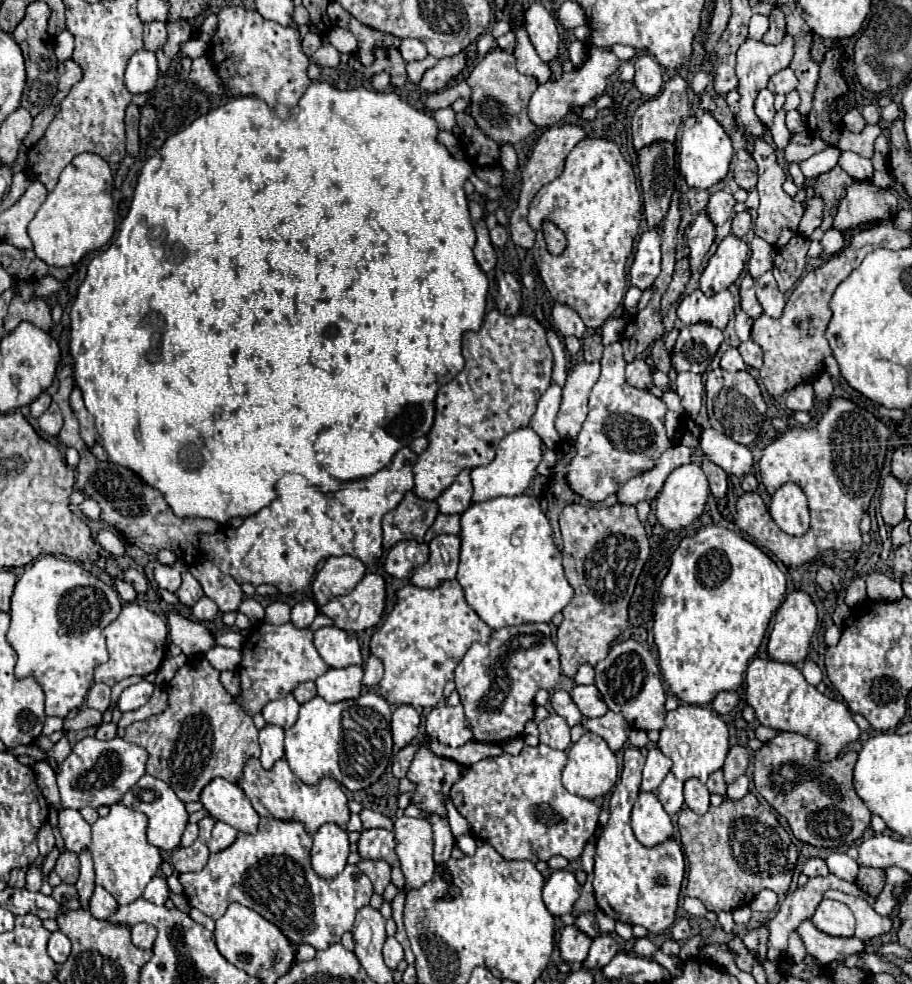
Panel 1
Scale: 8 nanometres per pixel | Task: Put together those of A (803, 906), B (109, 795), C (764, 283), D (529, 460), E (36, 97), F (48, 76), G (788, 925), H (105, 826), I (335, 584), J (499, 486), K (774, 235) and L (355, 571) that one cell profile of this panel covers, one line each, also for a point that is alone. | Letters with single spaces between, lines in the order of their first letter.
A G
B
C
D J
E F
H
I L
K

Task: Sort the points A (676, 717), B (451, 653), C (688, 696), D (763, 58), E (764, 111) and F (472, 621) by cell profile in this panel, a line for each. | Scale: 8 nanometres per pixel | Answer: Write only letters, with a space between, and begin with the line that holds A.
A
B F
C
D
E

